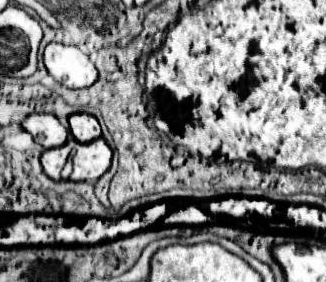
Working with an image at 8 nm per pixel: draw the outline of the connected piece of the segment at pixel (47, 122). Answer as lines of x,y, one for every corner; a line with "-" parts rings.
32,114
24,122
24,130
32,134
32,138
44,148
56,148
66,144
68,128
60,124
60,120
52,114

